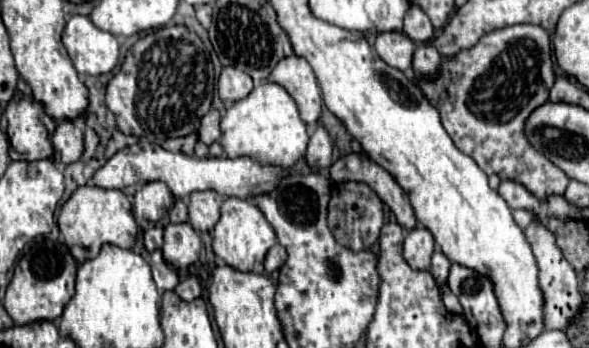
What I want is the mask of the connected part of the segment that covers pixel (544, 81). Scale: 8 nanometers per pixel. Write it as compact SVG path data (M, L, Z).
M516 24L492 30L454 58L442 56L436 78L414 82L440 112L442 126L458 150L474 158L488 176L498 174L500 180L520 182L538 200L564 194L568 176L544 154L538 154L524 132L526 118L548 102L550 86L554 86L550 38L544 28Z

